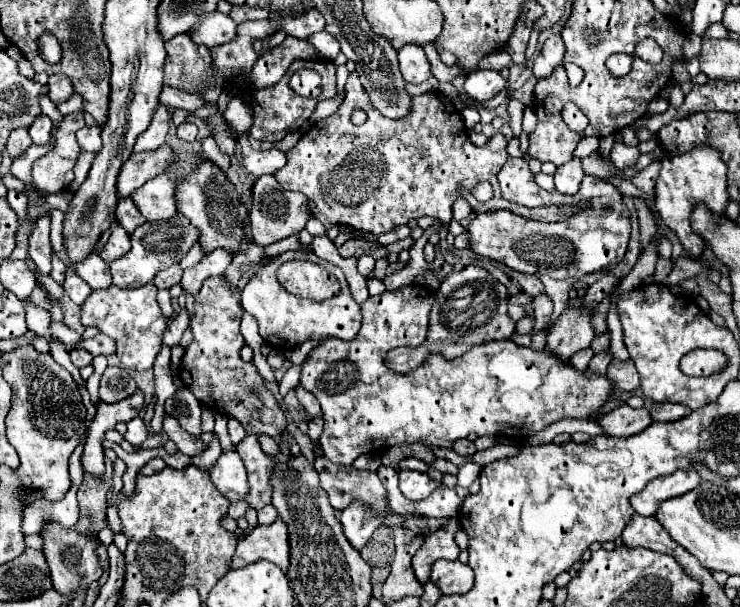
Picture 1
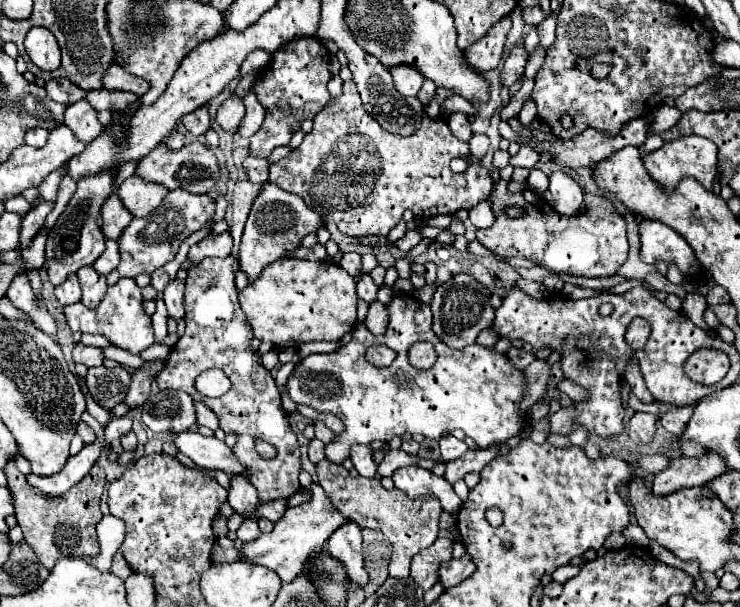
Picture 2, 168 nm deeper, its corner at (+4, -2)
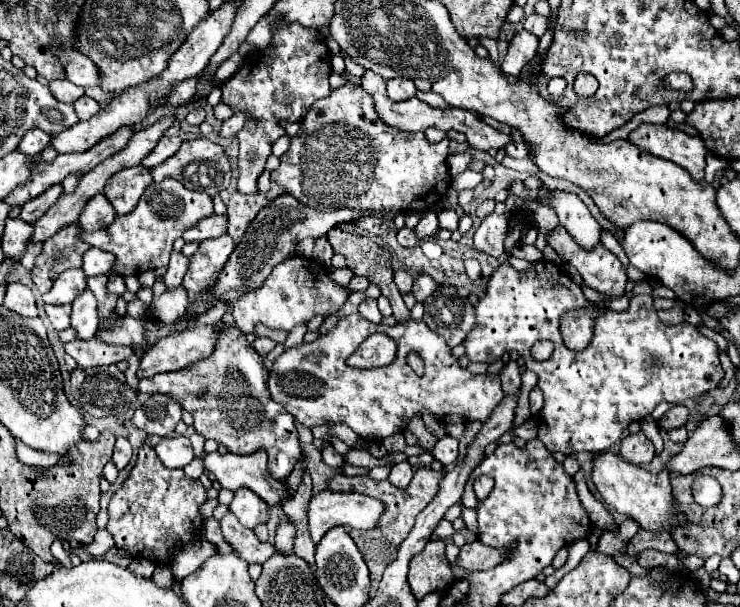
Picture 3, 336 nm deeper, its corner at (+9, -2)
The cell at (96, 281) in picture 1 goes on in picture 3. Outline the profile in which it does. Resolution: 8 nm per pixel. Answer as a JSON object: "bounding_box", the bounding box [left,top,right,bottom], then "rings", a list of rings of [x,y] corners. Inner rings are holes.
{"bounding_box":[71,290,97,340],"rings":[[[85,290],[73,304],[71,328],[79,340],[89,340],[97,332],[97,300],[91,290]]]}

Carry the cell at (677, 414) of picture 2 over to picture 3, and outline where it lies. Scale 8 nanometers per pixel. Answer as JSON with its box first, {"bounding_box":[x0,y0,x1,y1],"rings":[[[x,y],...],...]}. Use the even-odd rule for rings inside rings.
{"bounding_box":[659,406,689,430],"rings":[[[673,406],[671,410],[667,410],[661,420],[659,420],[659,428],[663,430],[669,430],[669,428],[679,428],[679,426],[685,426],[689,418],[689,410],[685,406]]]}

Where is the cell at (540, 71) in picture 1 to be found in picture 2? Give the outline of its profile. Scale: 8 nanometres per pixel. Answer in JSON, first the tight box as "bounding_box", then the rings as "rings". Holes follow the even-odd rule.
{"bounding_box":[538,16,556,50],"rings":[[[556,16],[546,18],[540,26],[538,26],[538,34],[540,34],[540,46],[544,50],[548,50],[554,42],[556,42]]]}

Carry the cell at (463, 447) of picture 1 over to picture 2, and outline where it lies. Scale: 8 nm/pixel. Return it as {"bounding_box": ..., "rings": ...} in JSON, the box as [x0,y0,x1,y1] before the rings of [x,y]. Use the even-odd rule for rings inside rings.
{"bounding_box":[440,434,468,462],"rings":[[[446,434],[446,436],[440,438],[440,452],[442,452],[442,460],[444,462],[460,458],[466,450],[468,450],[468,446],[462,440],[454,438],[452,434]]]}

